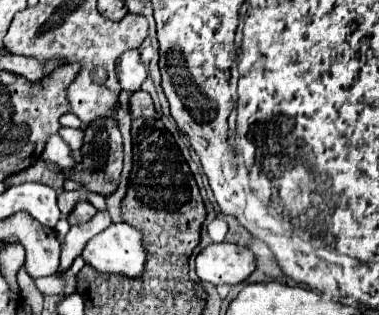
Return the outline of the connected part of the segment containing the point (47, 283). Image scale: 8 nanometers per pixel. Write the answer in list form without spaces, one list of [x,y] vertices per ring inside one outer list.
[[[80,255],[73,261],[73,265],[65,273],[53,274],[53,277],[35,279],[35,285],[45,295],[69,295],[69,293],[75,293],[77,273],[84,265],[85,261]]]

